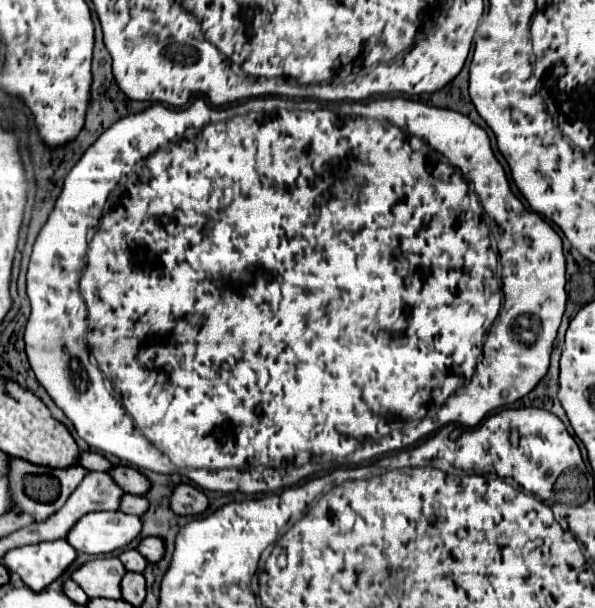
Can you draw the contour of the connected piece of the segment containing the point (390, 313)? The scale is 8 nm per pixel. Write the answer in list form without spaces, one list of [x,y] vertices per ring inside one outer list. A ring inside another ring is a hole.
[[[198,96],[198,98],[194,98],[194,102],[192,102],[192,106],[190,106],[190,108],[188,108],[188,110],[170,110],[170,108],[166,108],[166,106],[162,106],[162,104],[154,104],[154,106],[150,106],[150,108],[146,108],[146,110],[142,110],[142,112],[138,112],[138,114],[130,114],[130,116],[126,116],[126,118],[122,118],[122,120],[118,120],[118,122],[114,122],[114,124],[112,124],[112,126],[110,126],[110,128],[108,128],[108,130],[106,130],[106,132],[104,132],[104,134],[102,134],[102,136],[100,136],[100,138],[98,138],[98,140],[96,140],[96,142],[94,142],[94,144],[92,144],[92,146],[90,146],[90,148],[88,148],[88,150],[86,150],[86,152],[84,152],[84,156],[82,156],[82,158],[80,158],[80,160],[78,160],[78,164],[76,164],[76,166],[74,166],[74,168],[72,168],[72,170],[70,170],[70,174],[68,174],[68,176],[66,176],[66,180],[64,180],[64,188],[62,188],[62,194],[60,194],[60,196],[58,196],[58,200],[56,200],[56,206],[54,206],[54,210],[52,210],[52,214],[50,214],[50,216],[48,216],[48,220],[46,220],[46,224],[44,224],[44,226],[42,226],[42,230],[40,230],[40,234],[38,234],[38,238],[36,238],[36,242],[34,242],[34,248],[32,248],[32,256],[30,256],[30,266],[28,266],[28,274],[26,274],[26,294],[28,294],[28,298],[30,298],[30,308],[32,308],[32,312],[30,312],[30,318],[28,318],[28,322],[26,322],[26,330],[24,330],[24,344],[26,344],[26,356],[28,356],[28,362],[30,362],[30,366],[32,366],[32,370],[34,370],[34,374],[36,374],[36,378],[38,378],[38,382],[40,382],[40,384],[42,384],[42,386],[44,386],[44,390],[46,390],[46,392],[48,392],[48,394],[50,394],[50,398],[52,398],[52,400],[54,400],[54,404],[56,404],[56,406],[58,406],[58,408],[60,408],[60,410],[62,410],[62,412],[64,412],[64,414],[66,414],[66,416],[68,416],[68,418],[70,418],[70,422],[72,422],[72,424],[74,424],[74,428],[76,428],[76,432],[78,432],[78,436],[80,436],[80,438],[82,438],[82,440],[84,440],[84,442],[86,442],[86,444],[90,444],[90,446],[92,446],[92,448],[96,448],[96,450],[102,450],[102,452],[108,452],[108,454],[114,454],[114,456],[118,456],[118,458],[120,458],[120,460],[126,460],[126,462],[130,462],[130,464],[132,464],[132,466],[138,466],[138,468],[146,468],[146,470],[151,470],[151,471],[152,471],[152,472],[156,472],[156,473],[160,473],[160,474],[174,474],[174,472],[176,472],[176,474],[182,474],[182,476],[188,476],[188,478],[190,478],[190,480],[192,480],[192,482],[194,482],[194,484],[198,484],[198,486],[200,486],[200,488],[204,488],[204,490],[214,490],[214,492],[242,492],[242,494],[260,494],[260,492],[278,492],[278,490],[282,490],[282,488],[284,488],[284,486],[292,486],[292,484],[296,484],[296,482],[300,482],[300,480],[302,480],[302,478],[306,478],[306,476],[310,476],[310,474],[314,474],[314,472],[318,472],[318,470],[330,470],[330,468],[334,468],[334,466],[340,466],[340,464],[347,464],[347,465],[357,465],[357,464],[361,464],[361,463],[363,463],[363,462],[365,462],[365,461],[370,461],[370,460],[372,460],[372,459],[374,459],[374,458],[377,458],[377,457],[380,457],[380,452],[382,452],[382,454],[386,454],[386,452],[390,452],[390,450],[402,450],[402,448],[406,448],[406,446],[412,446],[412,444],[416,444],[416,442],[418,442],[418,440],[420,440],[420,438],[424,438],[424,436],[428,436],[428,434],[430,434],[430,432],[436,432],[436,430],[438,430],[438,428],[442,428],[442,426],[444,426],[444,424],[450,424],[450,422],[454,422],[454,424],[456,424],[456,422],[458,422],[458,424],[462,424],[462,426],[478,426],[478,424],[480,424],[480,422],[482,422],[482,420],[484,420],[484,418],[486,418],[486,414],[490,414],[490,412],[492,412],[492,410],[496,410],[496,408],[502,408],[502,406],[506,406],[506,404],[512,404],[512,402],[516,402],[516,400],[520,400],[520,398],[524,398],[524,396],[526,396],[526,394],[528,394],[528,392],[530,392],[530,390],[532,390],[532,388],[534,388],[534,386],[536,386],[536,384],[538,384],[538,382],[540,382],[540,380],[542,380],[542,378],[544,378],[544,376],[546,376],[546,372],[548,372],[548,366],[550,366],[550,354],[552,354],[552,344],[554,344],[554,338],[556,338],[556,330],[558,330],[558,326],[560,326],[560,320],[562,320],[562,314],[564,314],[564,306],[566,306],[566,302],[567,302],[567,300],[568,300],[568,293],[567,293],[567,291],[566,291],[566,284],[567,284],[567,278],[566,278],[566,276],[564,276],[564,266],[566,266],[566,260],[564,260],[564,252],[562,252],[562,240],[560,240],[560,236],[558,236],[558,234],[556,234],[556,232],[554,232],[554,228],[552,228],[552,226],[550,226],[550,224],[548,224],[548,222],[546,222],[546,220],[542,220],[542,218],[540,218],[540,216],[538,216],[538,214],[536,214],[536,212],[532,212],[532,210],[528,210],[528,208],[524,208],[524,204],[522,204],[522,202],[520,202],[520,200],[518,200],[518,198],[516,198],[516,196],[514,196],[514,194],[512,194],[512,190],[510,190],[510,184],[508,184],[508,178],[506,178],[506,172],[504,172],[504,168],[502,168],[502,166],[500,166],[500,162],[498,162],[498,160],[496,160],[496,156],[494,156],[494,152],[492,152],[492,146],[490,146],[490,138],[488,138],[488,134],[486,134],[486,130],[482,130],[482,128],[480,128],[480,126],[476,126],[476,124],[474,124],[474,122],[472,122],[472,120],[470,120],[470,118],[468,118],[468,116],[464,116],[464,114],[460,114],[460,112],[454,112],[454,110],[448,110],[448,108],[436,108],[436,106],[428,106],[428,104],[422,104],[422,102],[420,102],[420,101],[416,101],[416,100],[415,100],[415,101],[414,101],[414,100],[413,100],[413,99],[411,99],[411,98],[404,98],[404,97],[403,97],[403,96],[397,96],[397,97],[389,97],[389,98],[387,98],[387,97],[379,97],[379,98],[378,98],[378,100],[370,100],[370,104],[364,104],[364,102],[358,102],[358,104],[356,104],[356,102],[318,102],[318,100],[302,100],[302,102],[294,102],[294,100],[280,100],[280,98],[254,98],[254,100],[248,100],[248,102],[244,102],[244,104],[240,104],[240,106],[230,106],[230,108],[216,108],[216,106],[210,106],[210,104],[208,104],[208,102],[206,102],[206,100],[204,100],[204,98],[202,98],[202,96]],[[84,304],[86,304],[86,324],[88,324],[88,340],[90,340],[90,346],[94,346],[94,364],[96,364],[96,366],[98,366],[98,368],[100,368],[100,370],[98,370],[98,368],[96,368],[96,366],[94,366],[94,364],[92,364],[92,362],[90,362],[90,350],[88,350],[88,344],[86,344],[86,340],[84,340],[84,334],[86,334],[86,324],[84,324]],[[130,306],[132,306],[132,328],[128,328],[128,330],[126,330],[126,326],[128,326],[128,324],[126,324],[126,320],[130,320],[130,312],[128,312],[128,308],[130,308]],[[126,364],[128,364],[128,366],[130,366],[130,364],[134,364],[134,366],[136,366],[136,368],[132,368],[132,370],[128,370],[128,368],[126,368]]]

